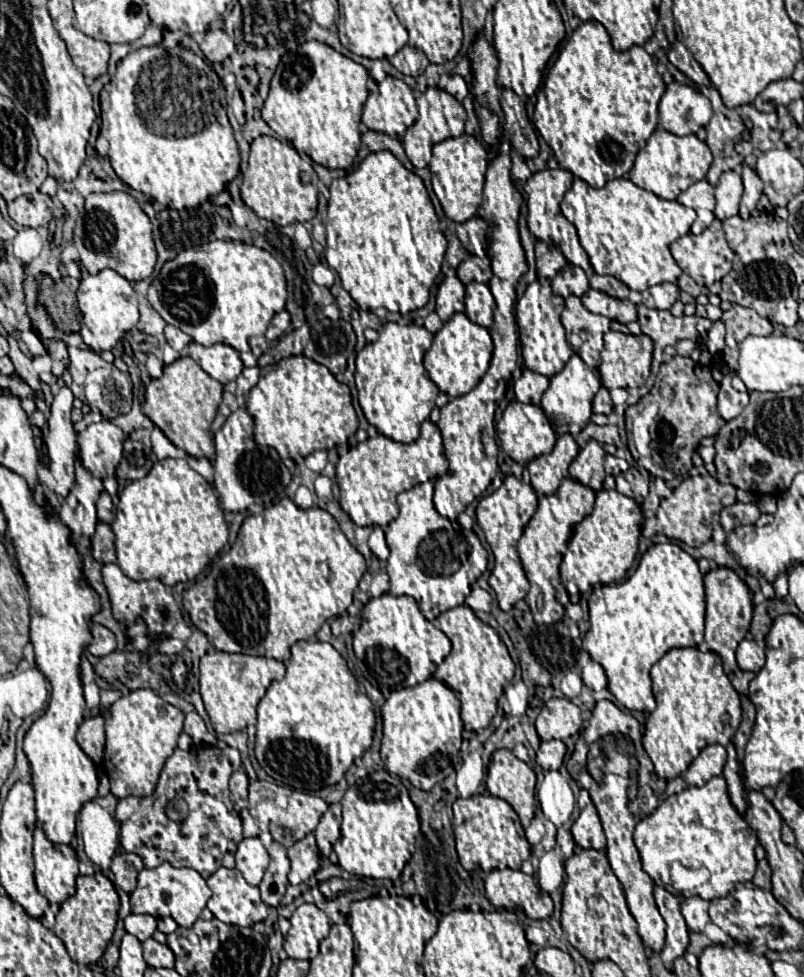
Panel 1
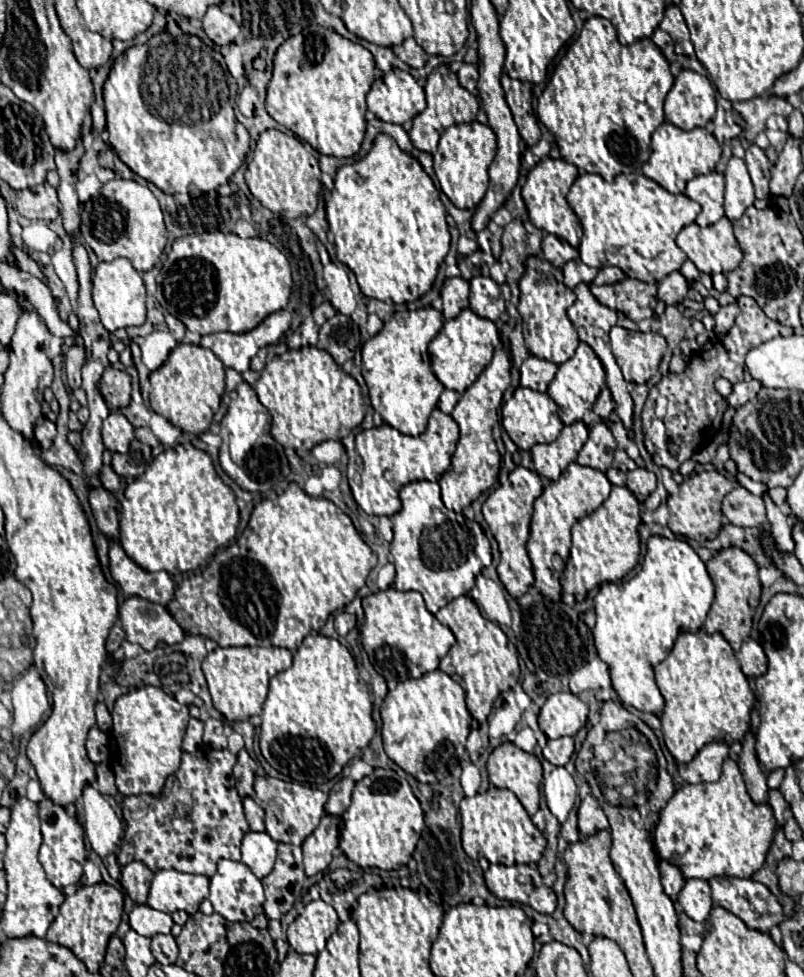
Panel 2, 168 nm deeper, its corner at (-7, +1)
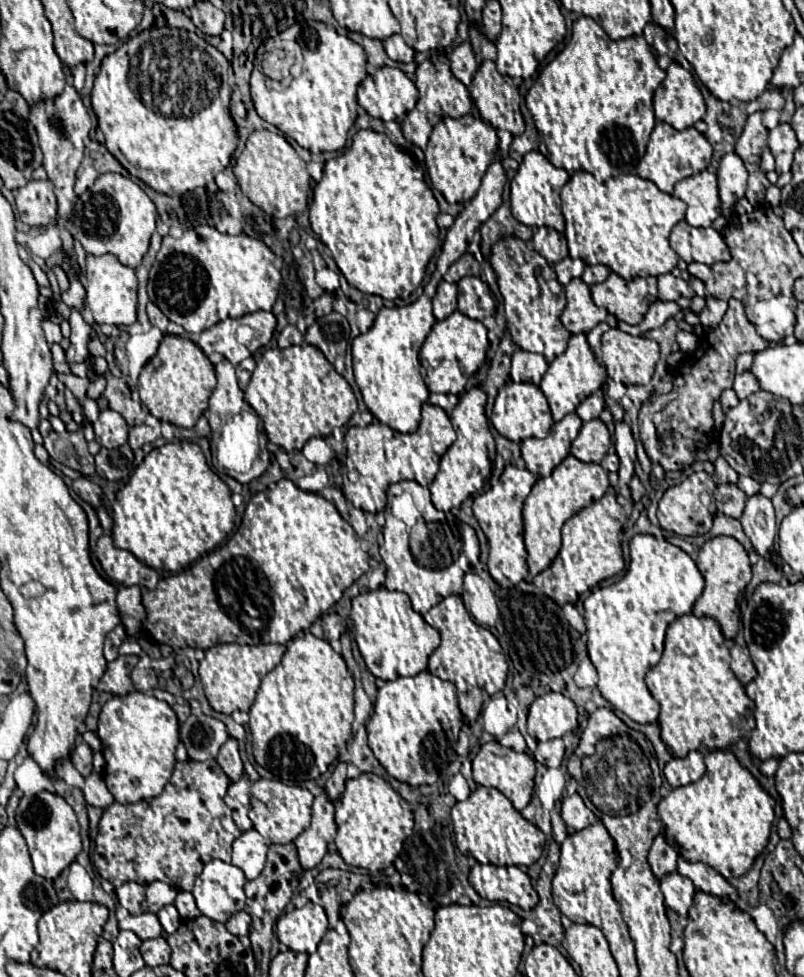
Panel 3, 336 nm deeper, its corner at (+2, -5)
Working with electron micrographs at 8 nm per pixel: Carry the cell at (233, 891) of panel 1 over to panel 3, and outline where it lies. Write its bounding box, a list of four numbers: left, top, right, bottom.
[193,860,245,922]

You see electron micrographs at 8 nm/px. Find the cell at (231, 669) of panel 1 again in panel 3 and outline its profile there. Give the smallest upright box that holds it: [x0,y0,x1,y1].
[199,644,283,714]

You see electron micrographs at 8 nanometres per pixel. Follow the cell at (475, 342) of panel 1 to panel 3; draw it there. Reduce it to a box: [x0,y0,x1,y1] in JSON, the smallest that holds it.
[419,310,489,394]

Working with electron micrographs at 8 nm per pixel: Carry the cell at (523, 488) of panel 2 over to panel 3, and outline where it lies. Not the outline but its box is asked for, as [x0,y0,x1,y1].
[473,466,537,588]

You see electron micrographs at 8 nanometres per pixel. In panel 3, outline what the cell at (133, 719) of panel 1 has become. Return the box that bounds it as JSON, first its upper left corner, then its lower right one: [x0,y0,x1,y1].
[97,690,179,804]

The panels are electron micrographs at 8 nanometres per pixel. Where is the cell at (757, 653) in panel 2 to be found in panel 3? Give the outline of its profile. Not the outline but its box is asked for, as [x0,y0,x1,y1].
[731,644,757,686]

